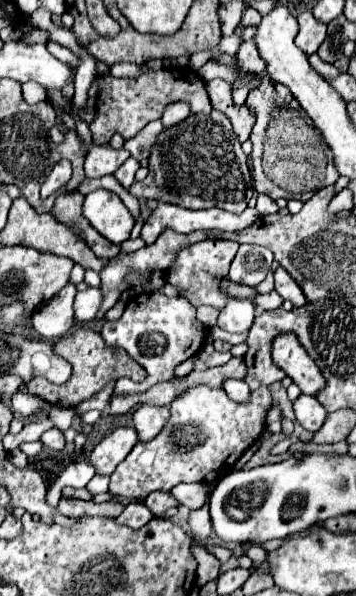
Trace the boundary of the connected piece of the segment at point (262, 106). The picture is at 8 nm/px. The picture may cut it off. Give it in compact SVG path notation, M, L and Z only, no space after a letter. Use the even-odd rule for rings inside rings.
M268 73L246 75L232 83L232 89L240 89L254 79L260 79L260 85L248 93L246 107L254 109L254 133L250 139L254 141L252 149L252 179L258 193L266 193L272 199L298 199L308 201L318 189L330 187L340 177L334 163L332 153L328 153L328 145L324 143L322 133L312 125L306 111L294 101L294 95L282 83L272 81ZM274 109L282 109L278 115L272 115Z

